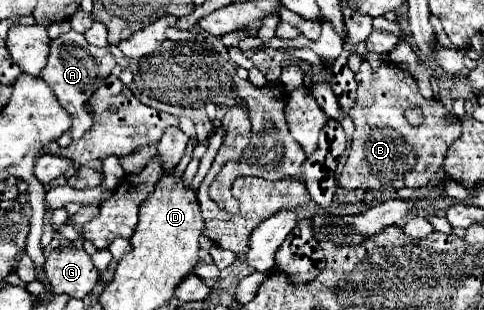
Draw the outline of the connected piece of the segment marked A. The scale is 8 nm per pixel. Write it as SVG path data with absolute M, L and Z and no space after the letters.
M70 31L50 43L50 57L48 57L48 65L42 71L42 79L54 89L58 101L72 115L72 129L70 129L72 141L78 141L80 137L84 137L84 133L92 127L92 117L86 113L84 103L92 97L98 85L110 75L114 65L116 65L114 55L106 47L90 45L82 33Z

